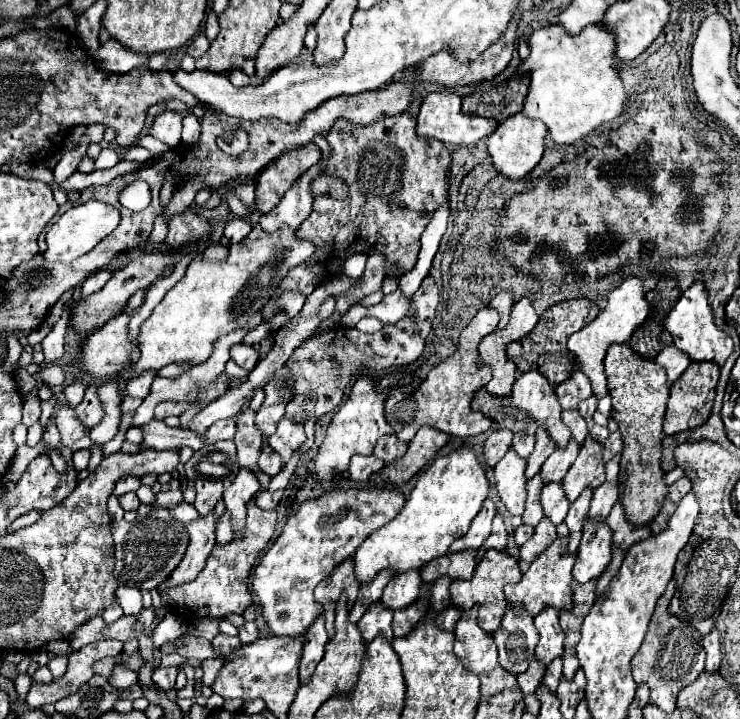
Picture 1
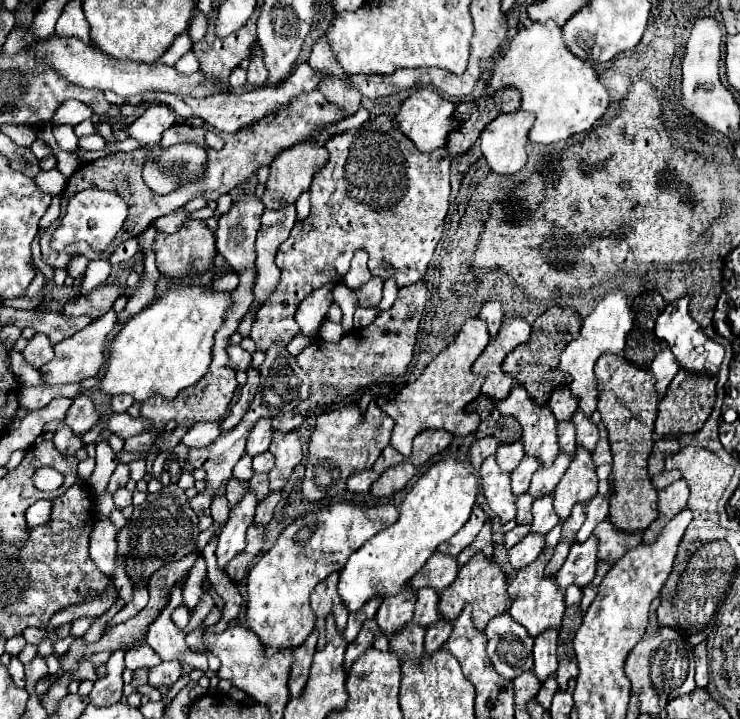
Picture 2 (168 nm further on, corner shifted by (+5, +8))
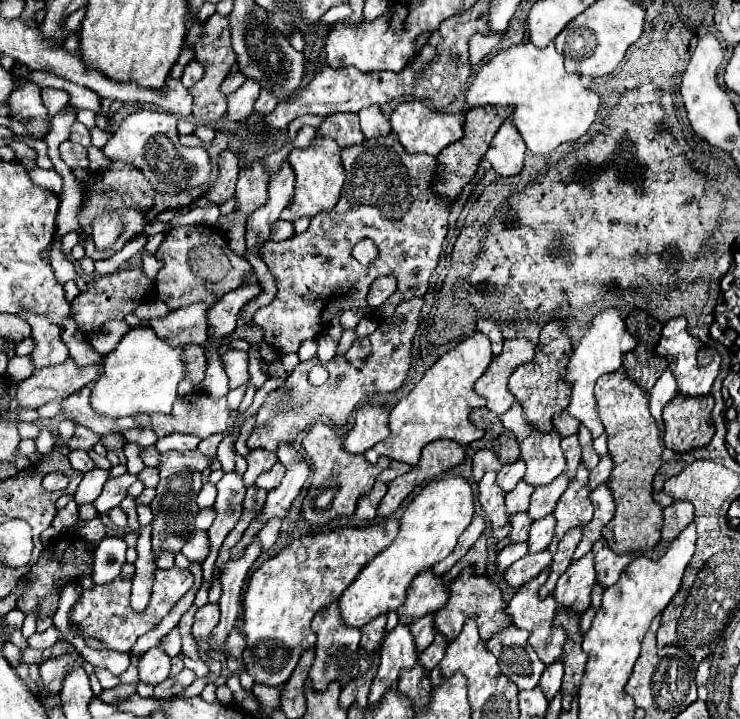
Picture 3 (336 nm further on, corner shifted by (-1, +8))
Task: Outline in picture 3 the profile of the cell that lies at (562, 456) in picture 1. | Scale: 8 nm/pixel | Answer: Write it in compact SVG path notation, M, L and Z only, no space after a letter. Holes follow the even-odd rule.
M560 474L554 482L550 482L546 486L538 486L532 494L530 508L528 508L530 518L538 520L538 518L544 518L546 514L552 514L558 498L564 494L566 486L568 486L568 476L566 474Z

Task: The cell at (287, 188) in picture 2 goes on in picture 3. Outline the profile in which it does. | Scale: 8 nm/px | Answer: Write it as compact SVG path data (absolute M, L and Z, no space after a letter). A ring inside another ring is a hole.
M316 138L308 148L294 148L288 154L288 162L296 174L296 188L292 202L282 212L282 220L298 220L302 216L314 216L320 210L332 210L340 198L340 190L344 184L344 170L340 162L340 146L336 146L330 138Z

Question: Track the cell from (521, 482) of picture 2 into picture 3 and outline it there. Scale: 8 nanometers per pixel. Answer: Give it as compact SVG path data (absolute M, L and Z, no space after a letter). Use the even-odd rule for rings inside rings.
M520 480L516 484L516 488L506 494L506 510L508 510L508 514L524 512L528 508L528 504L530 504L530 494L532 492L534 492L534 486L530 486L528 482Z

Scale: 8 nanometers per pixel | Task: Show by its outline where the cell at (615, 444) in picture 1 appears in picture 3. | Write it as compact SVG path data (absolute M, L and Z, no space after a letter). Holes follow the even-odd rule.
M604 454L604 456L600 458L600 464L590 472L590 488L592 488L592 490L594 490L598 484L602 484L602 482L608 480L608 476L610 476L610 472L612 472L612 466L614 466L612 456L610 456L610 454Z

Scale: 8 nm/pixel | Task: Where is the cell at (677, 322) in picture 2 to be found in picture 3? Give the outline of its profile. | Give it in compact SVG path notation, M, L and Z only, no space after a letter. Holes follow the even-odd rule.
M678 316L678 318L670 318L666 324L664 324L664 330L662 330L662 338L660 338L660 344L656 346L658 354L664 356L668 360L668 366L670 370L674 370L674 376L676 376L676 382L678 382L678 392L684 394L684 396L704 396L704 394L710 394L710 388L720 372L720 354L716 352L712 356L712 362L708 366L700 366L698 364L698 350L702 348L702 342L690 334L688 330L688 322L684 316Z

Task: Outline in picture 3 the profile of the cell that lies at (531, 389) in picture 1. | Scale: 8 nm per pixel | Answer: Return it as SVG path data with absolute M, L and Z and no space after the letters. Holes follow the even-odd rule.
M514 404L504 416L502 416L502 424L506 430L510 430L520 446L520 456L526 462L526 474L524 480L532 486L542 486L542 484L550 484L558 474L562 474L566 470L566 458L564 452L560 448L560 434L558 430L550 430L550 432L540 432L538 428L534 428L534 424L524 420L524 412L522 406Z

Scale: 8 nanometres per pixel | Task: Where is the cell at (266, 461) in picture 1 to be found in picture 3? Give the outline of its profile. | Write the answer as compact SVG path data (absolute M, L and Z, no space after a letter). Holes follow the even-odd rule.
M276 462L268 472L260 474L258 480L256 480L256 486L258 488L264 488L264 490L272 490L278 486L278 482L284 478L284 466L280 462Z

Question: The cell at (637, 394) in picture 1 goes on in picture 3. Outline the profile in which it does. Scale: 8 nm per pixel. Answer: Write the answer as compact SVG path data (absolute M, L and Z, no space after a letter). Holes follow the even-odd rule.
M610 372L596 382L598 414L608 434L608 452L614 460L610 474L610 490L616 502L614 518L604 526L602 536L616 552L648 550L658 544L662 534L662 506L652 498L652 478L662 466L660 428L648 410L648 392L644 392L626 372Z

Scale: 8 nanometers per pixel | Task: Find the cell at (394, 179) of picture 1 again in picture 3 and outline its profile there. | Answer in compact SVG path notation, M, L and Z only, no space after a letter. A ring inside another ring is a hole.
M394 132L386 136L366 138L362 144L352 144L342 148L342 166L346 172L346 182L342 186L340 202L330 212L318 212L310 228L302 234L294 234L294 238L288 238L286 242L266 242L266 250L262 250L264 262L268 262L268 268L272 276L276 278L276 296L274 300L260 308L254 314L254 322L264 328L264 340L270 344L276 352L288 354L298 352L300 342L308 338L318 338L330 324L330 320L352 306L364 308L364 296L368 292L368 286L378 276L392 274L398 280L396 292L390 296L390 300L376 308L374 312L366 312L366 316L374 316L376 320L384 320L394 314L394 308L408 298L424 296L428 290L428 280L432 272L438 266L438 256L442 250L442 242L448 232L448 214L450 214L450 202L442 198L434 190L434 178L438 170L436 158L430 158L428 154L410 154L406 152L398 136ZM370 238L378 246L378 258L370 266L362 266L354 260L352 248L356 242Z

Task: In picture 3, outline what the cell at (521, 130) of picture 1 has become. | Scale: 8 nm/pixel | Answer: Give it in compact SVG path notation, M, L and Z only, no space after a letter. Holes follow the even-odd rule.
M508 118L498 128L484 158L492 164L492 168L500 176L514 176L522 170L524 152L526 152L526 144L520 132L514 128L512 118Z

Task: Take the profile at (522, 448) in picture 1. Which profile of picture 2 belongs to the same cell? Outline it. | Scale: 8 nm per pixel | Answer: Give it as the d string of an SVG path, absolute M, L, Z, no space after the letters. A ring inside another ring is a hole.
M520 442L502 444L496 452L496 462L498 462L502 472L512 472L520 464L522 456L524 456L524 448L522 448Z

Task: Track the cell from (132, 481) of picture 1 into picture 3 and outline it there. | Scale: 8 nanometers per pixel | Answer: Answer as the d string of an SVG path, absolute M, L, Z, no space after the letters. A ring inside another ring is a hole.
M128 472L122 474L122 476L118 476L118 478L108 478L106 484L104 484L102 494L100 494L98 500L94 502L96 510L98 510L100 514L108 514L110 508L114 508L114 506L118 506L118 504L122 502L122 498L126 496L126 490L128 490L128 486L130 486L132 482L136 482L136 476L132 476L132 474L128 474Z

